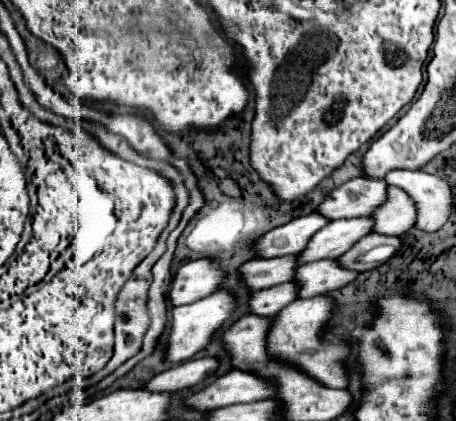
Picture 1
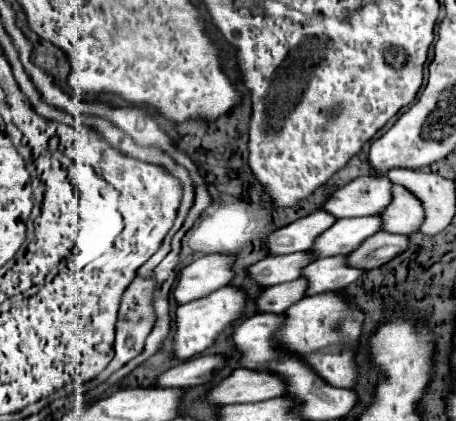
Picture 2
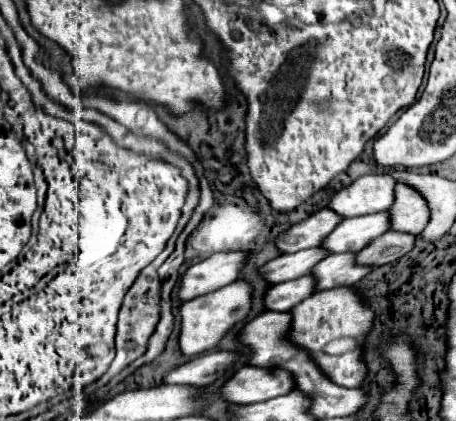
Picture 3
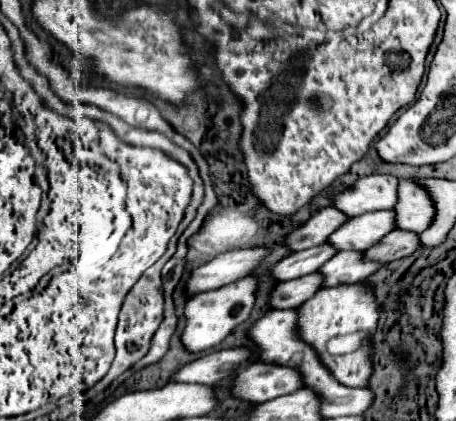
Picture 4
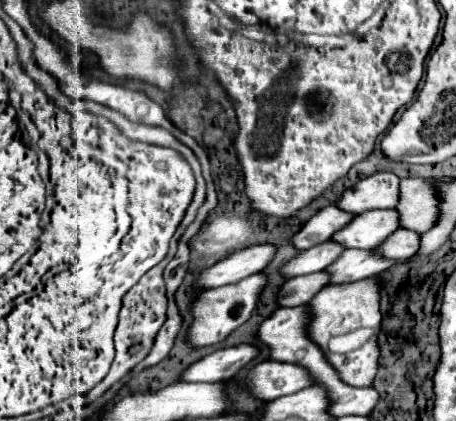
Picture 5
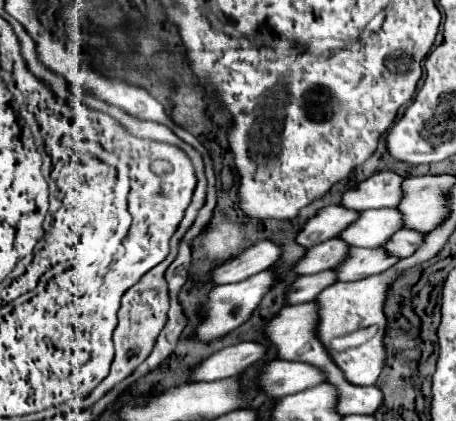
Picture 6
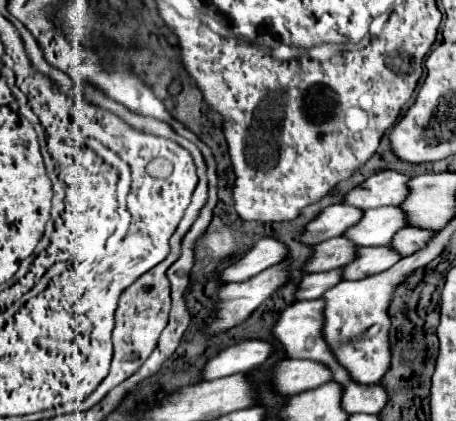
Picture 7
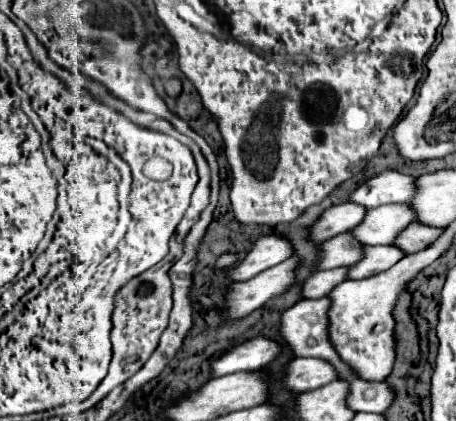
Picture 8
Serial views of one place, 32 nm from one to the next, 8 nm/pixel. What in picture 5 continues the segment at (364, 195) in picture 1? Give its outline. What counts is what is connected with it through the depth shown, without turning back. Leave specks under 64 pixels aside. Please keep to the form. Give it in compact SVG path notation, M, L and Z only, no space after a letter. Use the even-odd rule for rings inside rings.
M376 172L348 188L338 202L338 208L344 208L352 214L362 214L376 208L396 208L398 200L400 178L392 172Z

